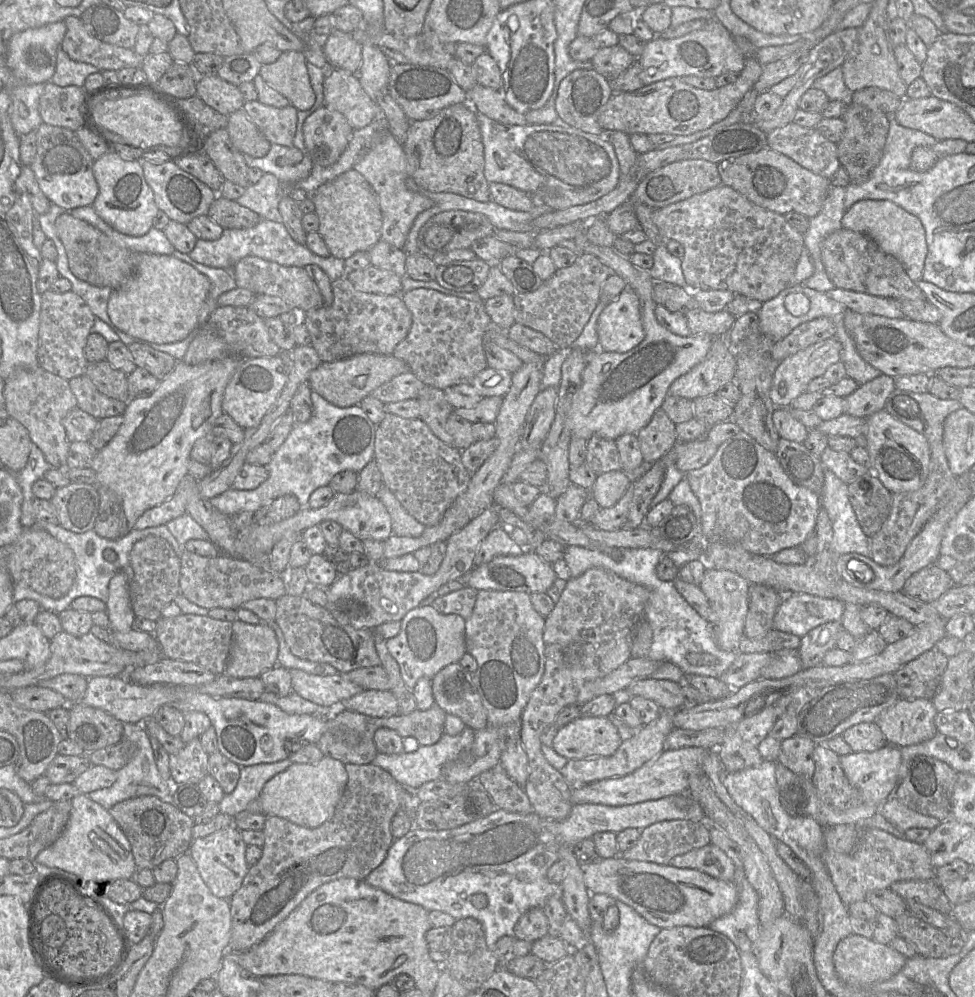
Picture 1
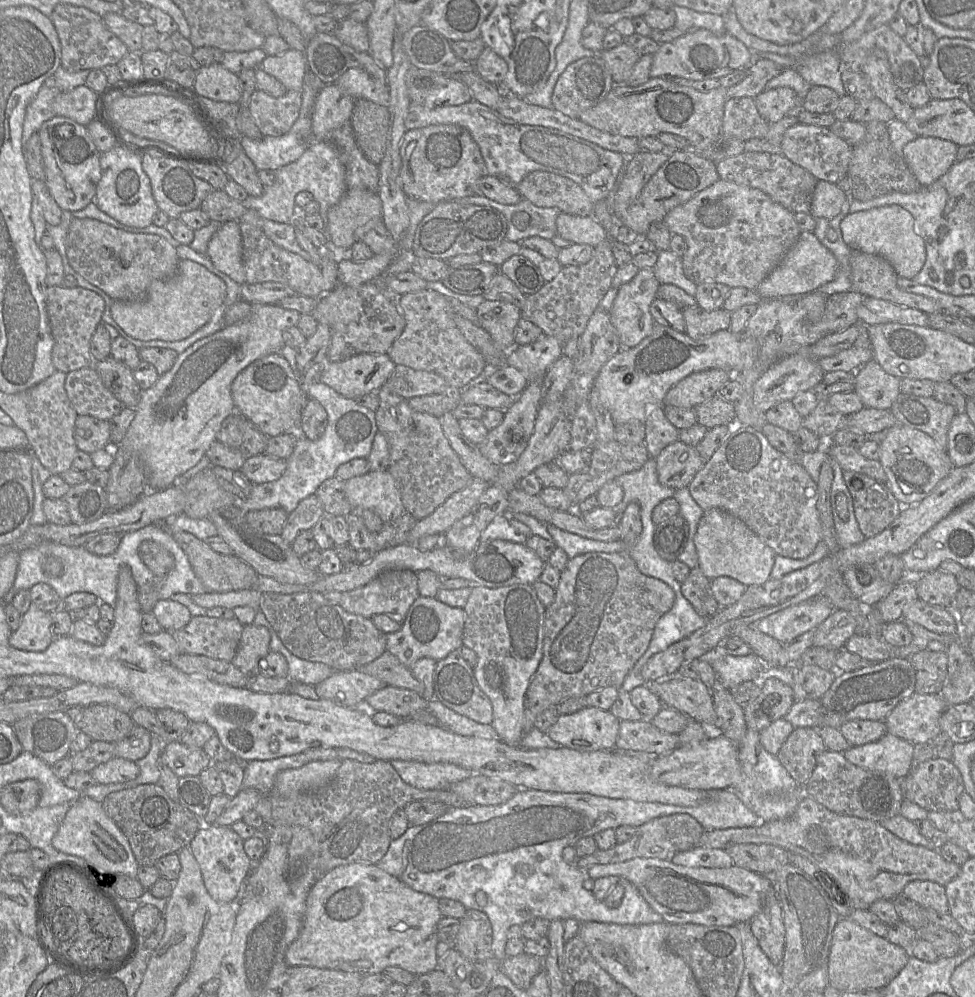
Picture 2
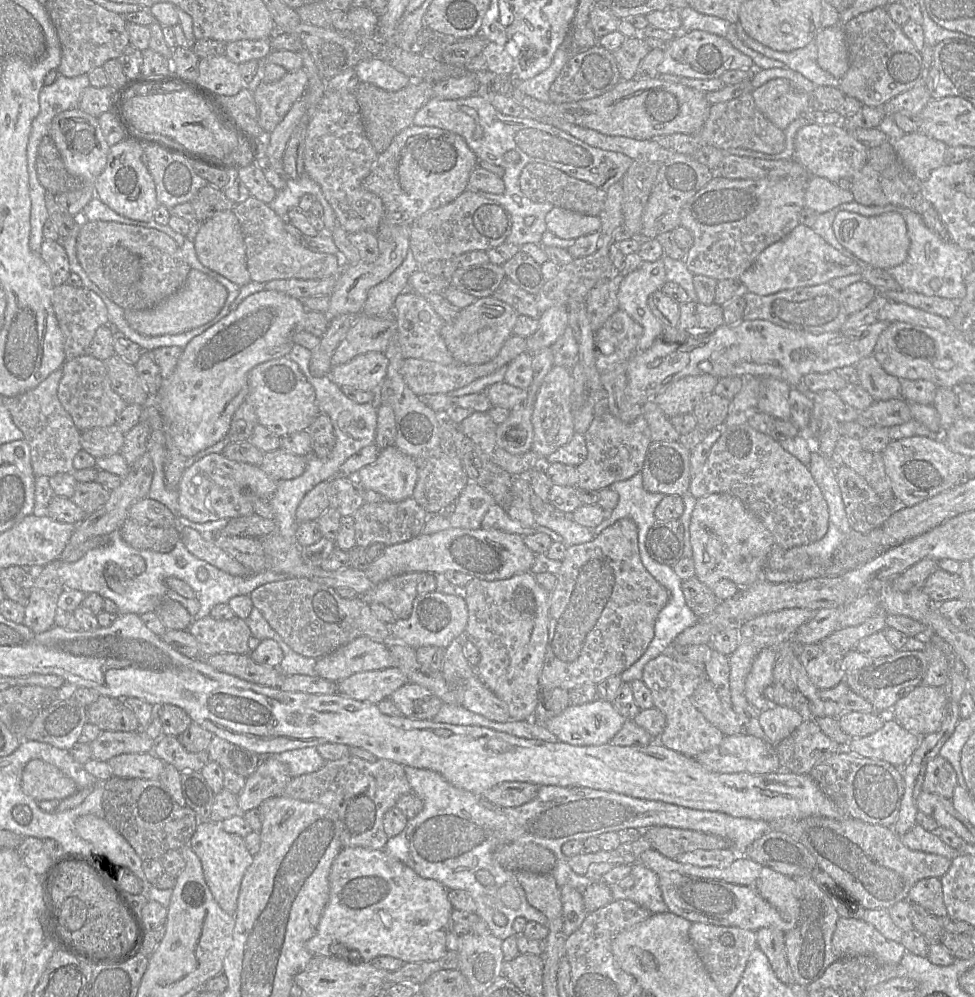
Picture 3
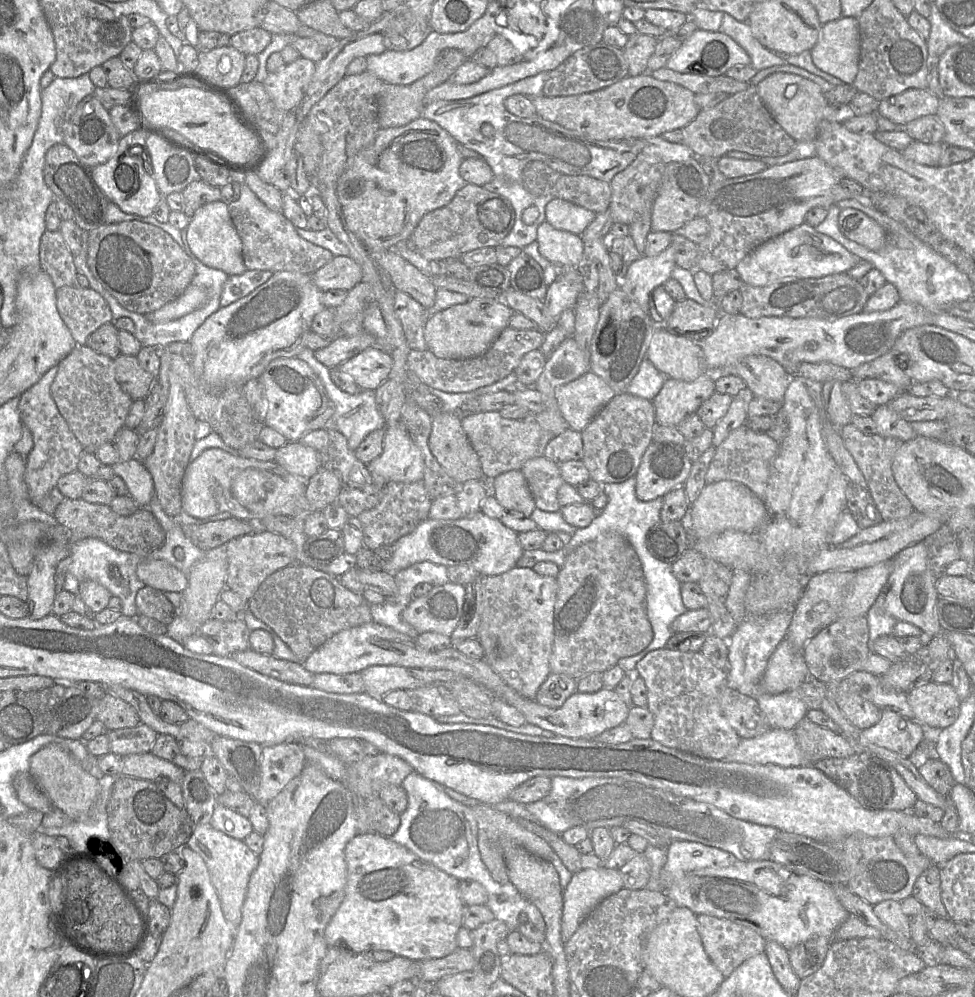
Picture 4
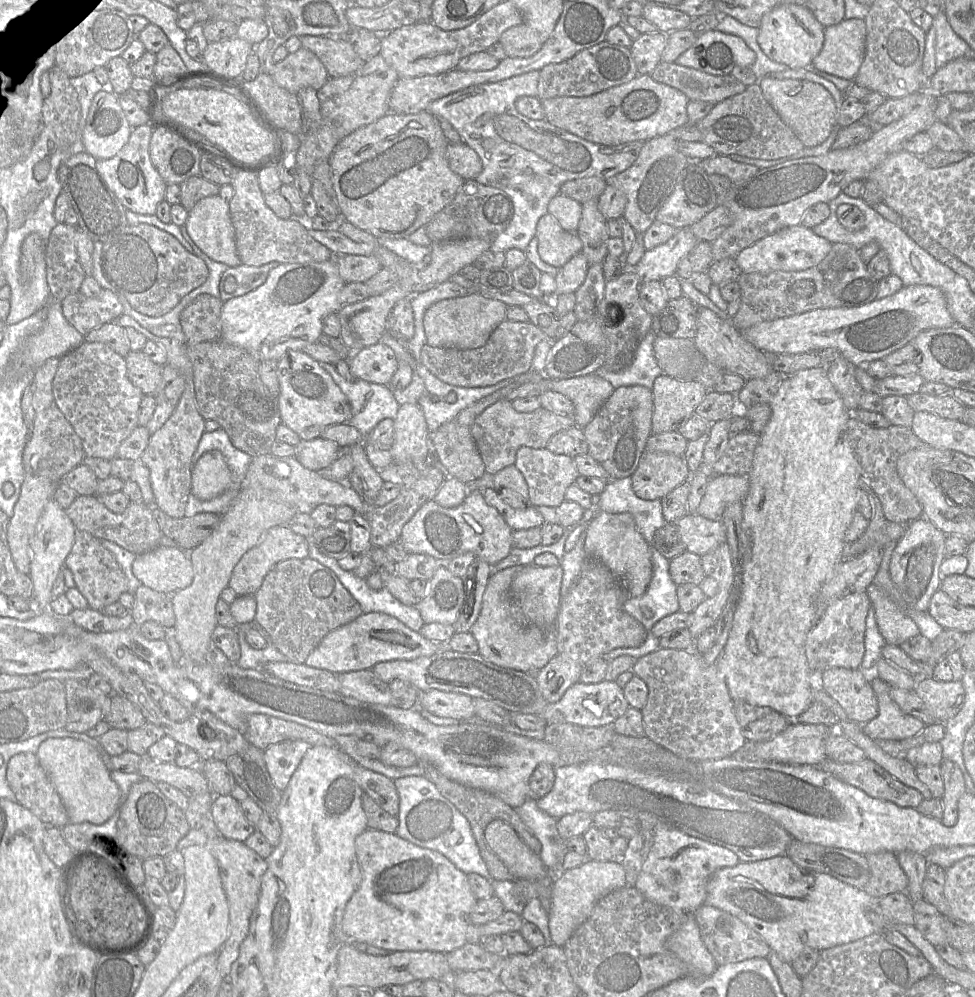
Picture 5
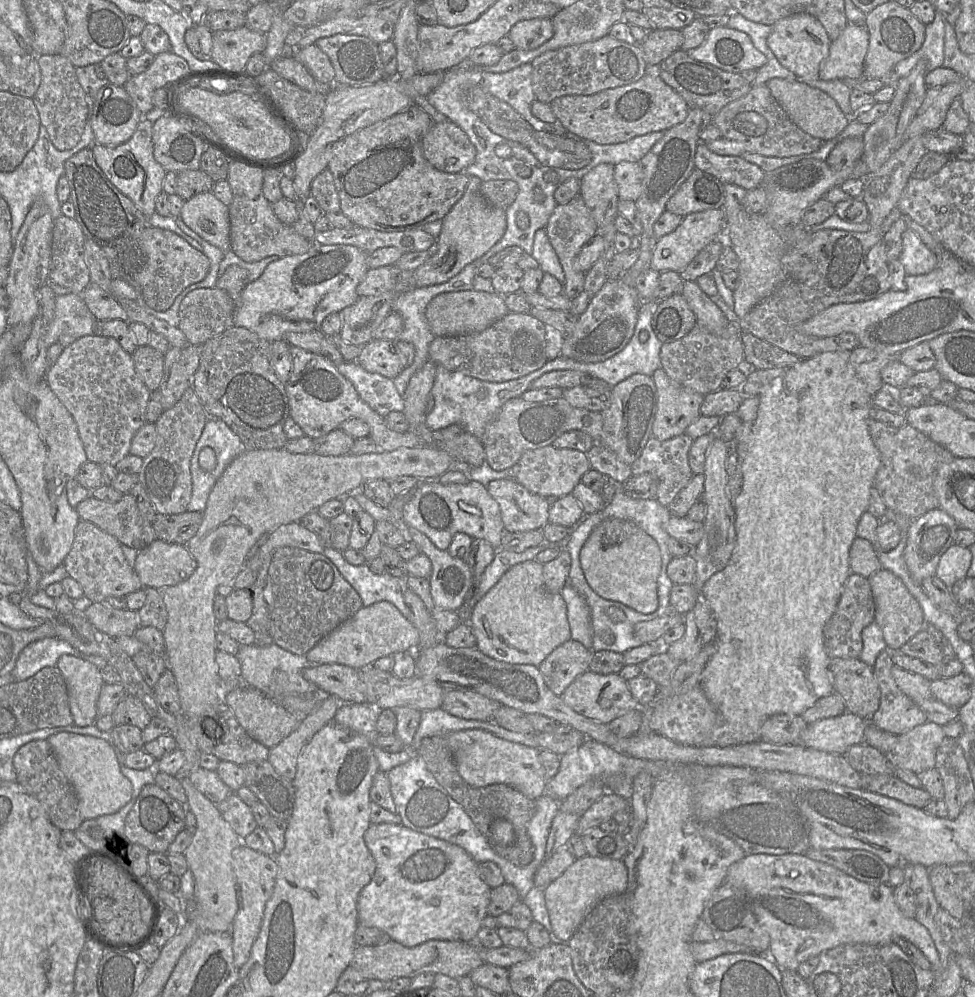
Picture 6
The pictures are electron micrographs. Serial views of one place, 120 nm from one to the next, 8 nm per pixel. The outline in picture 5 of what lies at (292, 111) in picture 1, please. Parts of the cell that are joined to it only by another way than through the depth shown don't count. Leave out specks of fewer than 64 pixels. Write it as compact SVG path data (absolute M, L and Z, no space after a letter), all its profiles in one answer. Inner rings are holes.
M304 47L275 63L270 75L277 85L293 94L306 87L318 91L330 78L320 59Z

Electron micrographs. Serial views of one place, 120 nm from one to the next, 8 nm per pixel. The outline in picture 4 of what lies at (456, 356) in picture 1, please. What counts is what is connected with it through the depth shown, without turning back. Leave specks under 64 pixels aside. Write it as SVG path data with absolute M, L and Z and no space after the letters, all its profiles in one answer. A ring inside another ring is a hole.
M396 291L394 309L401 322L410 350L427 350L424 330L427 320L426 309L408 294Z

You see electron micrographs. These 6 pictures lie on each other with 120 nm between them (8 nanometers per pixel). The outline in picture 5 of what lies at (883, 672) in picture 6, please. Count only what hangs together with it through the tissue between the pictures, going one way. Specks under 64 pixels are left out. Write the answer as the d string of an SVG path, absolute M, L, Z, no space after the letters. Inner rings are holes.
M868 674L878 700L878 715L862 726L873 740L903 740L918 735L925 724L899 708L890 696L891 686L880 677Z

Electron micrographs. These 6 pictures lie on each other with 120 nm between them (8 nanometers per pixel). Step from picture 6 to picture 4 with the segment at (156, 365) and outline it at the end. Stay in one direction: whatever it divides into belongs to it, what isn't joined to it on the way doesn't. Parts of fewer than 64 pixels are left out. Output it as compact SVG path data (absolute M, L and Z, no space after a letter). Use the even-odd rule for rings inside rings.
M120 354L114 359L114 368L115 378L122 390L133 401L145 400L156 378L140 366L137 357Z

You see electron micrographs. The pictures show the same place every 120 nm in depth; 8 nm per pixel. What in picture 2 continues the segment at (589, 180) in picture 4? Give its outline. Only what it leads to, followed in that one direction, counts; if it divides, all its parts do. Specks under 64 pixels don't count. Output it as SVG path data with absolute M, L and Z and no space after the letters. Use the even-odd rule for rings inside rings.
M531 172L516 189L522 198L538 207L555 207L575 216L591 216L595 205L580 185L552 172Z

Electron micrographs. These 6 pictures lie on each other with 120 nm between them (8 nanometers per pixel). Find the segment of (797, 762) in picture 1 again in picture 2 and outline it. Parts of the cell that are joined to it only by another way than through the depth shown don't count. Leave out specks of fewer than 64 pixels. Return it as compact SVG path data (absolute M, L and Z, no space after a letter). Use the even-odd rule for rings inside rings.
M794 728L787 737L777 758L795 781L803 786L810 778L818 756L827 747L817 728Z

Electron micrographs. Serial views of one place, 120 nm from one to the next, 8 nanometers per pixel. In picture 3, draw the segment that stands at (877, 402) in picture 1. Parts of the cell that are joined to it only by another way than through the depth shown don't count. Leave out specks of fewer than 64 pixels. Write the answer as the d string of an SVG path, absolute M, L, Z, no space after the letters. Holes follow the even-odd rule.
M871 355L861 359L856 365L859 383L877 401L900 397L901 381L888 374Z

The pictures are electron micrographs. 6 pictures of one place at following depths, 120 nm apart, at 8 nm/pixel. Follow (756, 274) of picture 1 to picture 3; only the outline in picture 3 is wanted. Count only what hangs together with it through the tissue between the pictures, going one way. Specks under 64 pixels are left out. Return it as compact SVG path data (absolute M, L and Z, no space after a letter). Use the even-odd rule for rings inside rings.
M715 175L714 178L700 189L684 206L681 212L681 226L688 229L693 236L693 245L687 251L684 263L687 269L693 275L703 275L719 280L739 278L740 275L749 269L756 261L759 254L771 244L781 240L787 236L799 222L799 215L805 208L805 183L800 180L783 179L781 177L768 177L758 180L753 179L727 179L720 175Z

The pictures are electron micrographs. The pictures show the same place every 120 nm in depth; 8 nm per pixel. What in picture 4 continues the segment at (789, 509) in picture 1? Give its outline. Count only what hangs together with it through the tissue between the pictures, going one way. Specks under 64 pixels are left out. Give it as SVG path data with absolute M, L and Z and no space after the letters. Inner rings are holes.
M746 423L734 429L716 448L705 475L706 484L736 481L749 488L765 504L770 464L779 451L779 442L766 433L755 432Z

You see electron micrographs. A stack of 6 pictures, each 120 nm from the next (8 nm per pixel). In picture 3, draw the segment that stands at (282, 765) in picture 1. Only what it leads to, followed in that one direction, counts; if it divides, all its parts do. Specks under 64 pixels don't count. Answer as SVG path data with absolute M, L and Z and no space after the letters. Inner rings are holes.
M316 747L288 750L272 754L269 757L274 757L284 763L288 767L292 778L316 772L327 762L321 757Z

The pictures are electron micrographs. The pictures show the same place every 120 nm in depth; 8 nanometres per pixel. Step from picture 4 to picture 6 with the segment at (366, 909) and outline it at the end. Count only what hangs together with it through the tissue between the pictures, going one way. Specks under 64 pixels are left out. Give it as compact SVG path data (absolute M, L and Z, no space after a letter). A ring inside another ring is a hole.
M371 824L364 834L364 841L373 856L376 869L371 881L361 890L357 900L358 924L376 927L389 935L390 939L405 947L414 947L429 940L458 940L475 942L476 936L482 927L482 921L487 916L490 903L491 888L480 878L477 863L463 848L450 842L425 835L405 827L402 824Z

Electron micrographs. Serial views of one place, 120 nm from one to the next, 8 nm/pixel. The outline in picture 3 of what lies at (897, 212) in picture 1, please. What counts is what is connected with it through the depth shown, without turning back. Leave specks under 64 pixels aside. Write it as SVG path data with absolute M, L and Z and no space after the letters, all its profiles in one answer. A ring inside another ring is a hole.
M842 210L833 221L833 230L837 240L845 248L874 268L887 270L902 264L907 258L910 239L906 222L898 213L863 216Z

